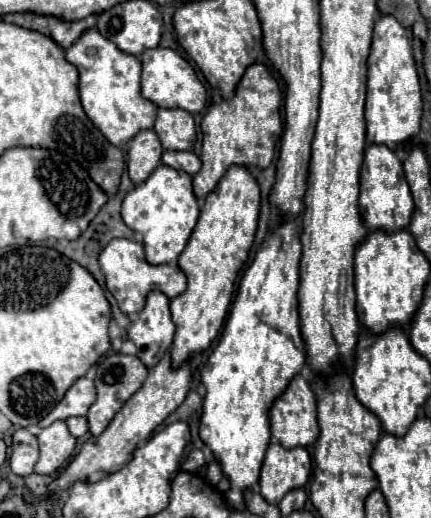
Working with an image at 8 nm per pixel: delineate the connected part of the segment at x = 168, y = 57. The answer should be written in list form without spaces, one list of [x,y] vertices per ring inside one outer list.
[[[156,47],[156,49],[146,49],[140,59],[142,59],[142,97],[146,97],[154,105],[166,107],[166,109],[180,107],[190,113],[204,109],[206,89],[200,83],[192,65],[182,55],[178,55],[172,49]]]

